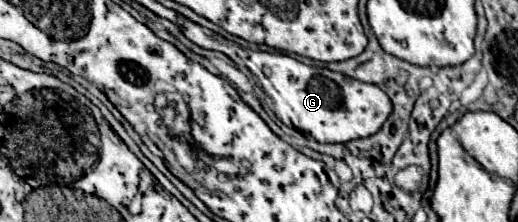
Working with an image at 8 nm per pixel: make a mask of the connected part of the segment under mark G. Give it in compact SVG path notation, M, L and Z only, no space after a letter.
M184 17L184 35L194 41L198 47L220 51L228 55L236 65L244 65L250 69L254 77L260 77L258 85L266 91L266 95L274 101L276 117L306 135L312 135L318 143L348 143L352 139L374 135L392 111L392 103L388 95L372 85L358 79L352 79L342 73L334 73L326 67L310 67L296 61L290 55L281 52L268 53L260 50L247 50L234 41L224 39L222 35L192 23Z

